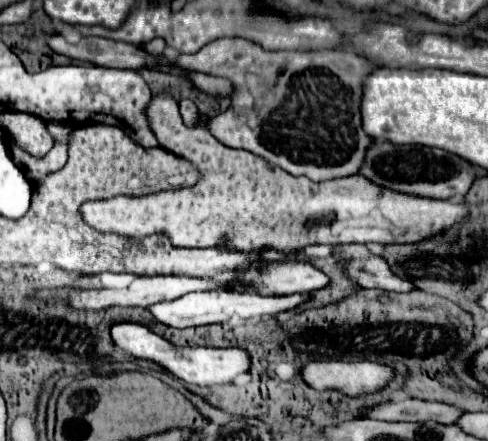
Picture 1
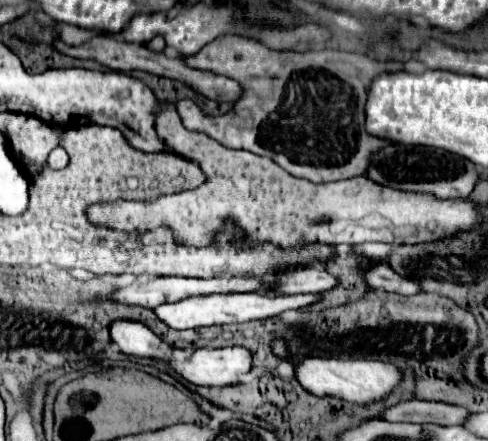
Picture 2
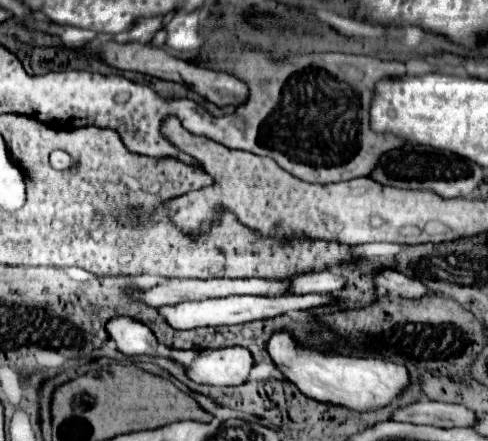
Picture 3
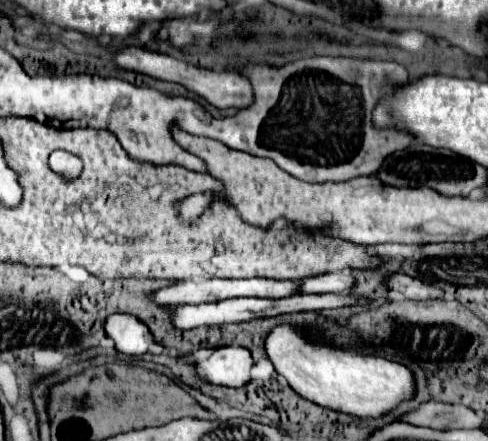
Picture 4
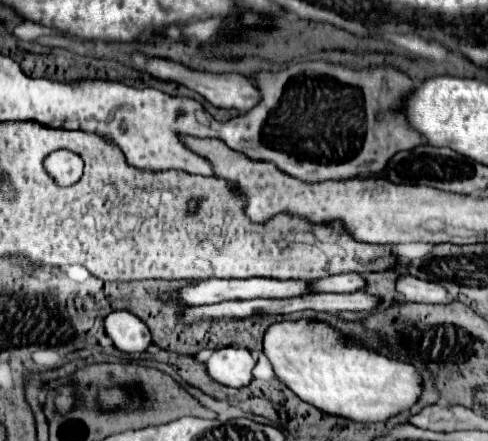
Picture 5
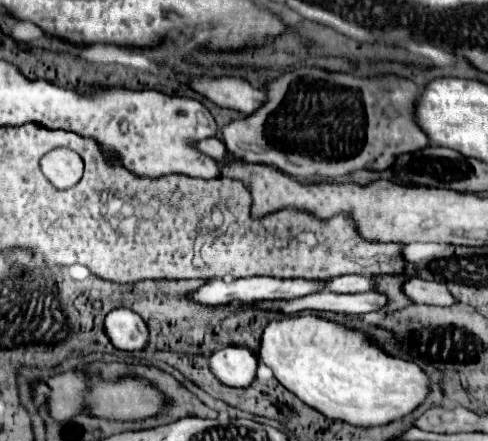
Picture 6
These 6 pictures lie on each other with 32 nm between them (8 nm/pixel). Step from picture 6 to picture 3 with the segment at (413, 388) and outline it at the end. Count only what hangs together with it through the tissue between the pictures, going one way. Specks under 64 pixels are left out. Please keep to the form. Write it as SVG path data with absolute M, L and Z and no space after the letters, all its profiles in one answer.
M276 332L268 342L268 352L276 366L286 368L286 376L294 382L300 392L312 396L314 400L342 404L360 412L386 406L406 384L408 372L404 366L394 362L384 362L383 358L350 358L336 354L318 354L312 350L300 350L288 332Z

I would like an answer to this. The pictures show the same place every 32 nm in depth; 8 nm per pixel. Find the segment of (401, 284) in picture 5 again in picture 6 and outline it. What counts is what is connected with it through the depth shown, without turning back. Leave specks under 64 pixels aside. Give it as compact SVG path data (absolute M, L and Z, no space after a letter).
M408 278L402 284L402 292L416 304L434 304L434 306L450 306L456 300L452 294L444 288L444 284L438 282L426 282L420 278Z

